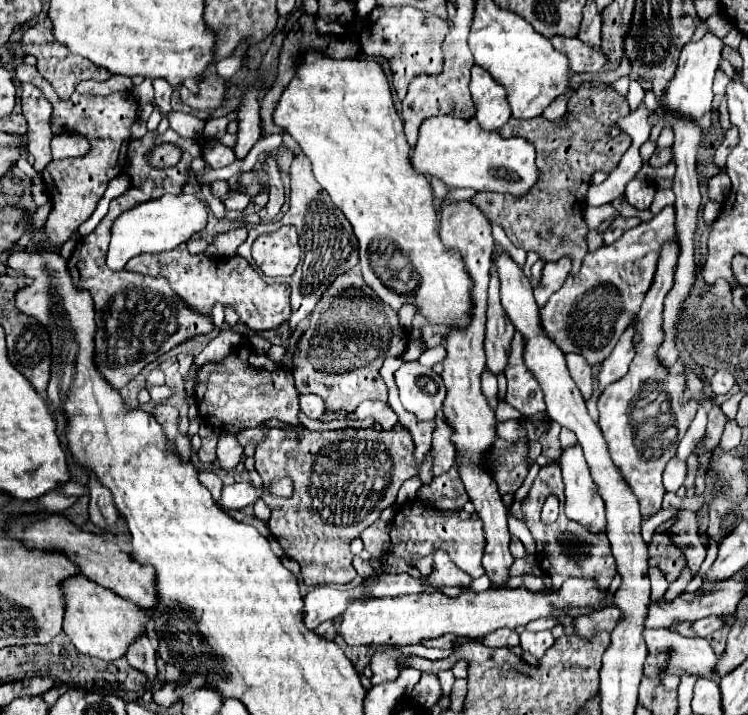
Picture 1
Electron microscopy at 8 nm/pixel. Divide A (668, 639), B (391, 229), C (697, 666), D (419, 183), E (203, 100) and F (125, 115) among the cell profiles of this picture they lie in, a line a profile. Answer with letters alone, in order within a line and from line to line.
A C
B D
E
F

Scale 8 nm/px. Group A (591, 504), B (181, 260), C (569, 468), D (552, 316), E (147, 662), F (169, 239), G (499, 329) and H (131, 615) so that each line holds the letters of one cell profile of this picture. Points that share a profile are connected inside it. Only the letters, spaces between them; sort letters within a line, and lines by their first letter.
A C
B
D
E
F
G
H

